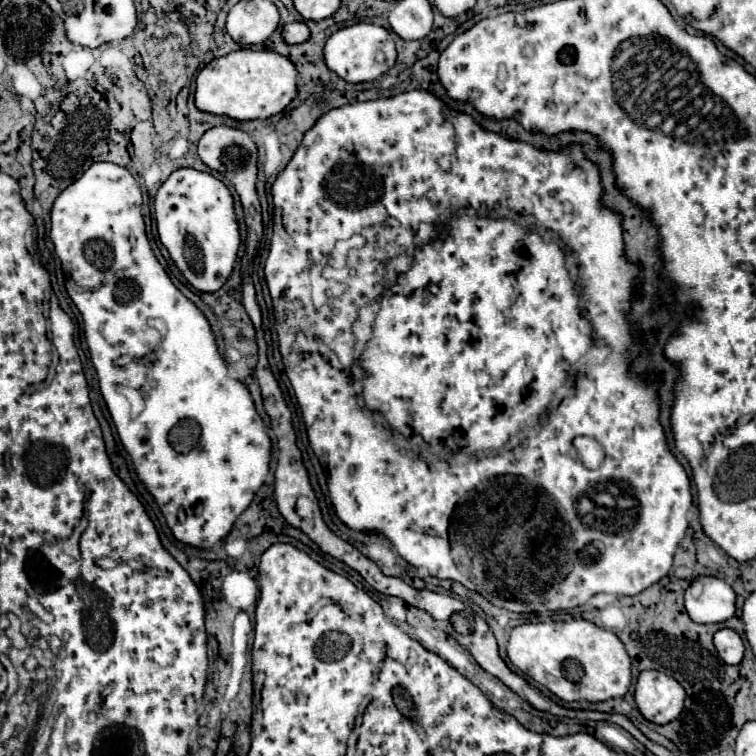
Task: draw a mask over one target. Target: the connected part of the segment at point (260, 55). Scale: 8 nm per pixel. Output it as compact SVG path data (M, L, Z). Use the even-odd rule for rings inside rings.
M236 50L214 58L196 76L196 108L234 120L270 118L282 112L296 96L296 66L270 50Z

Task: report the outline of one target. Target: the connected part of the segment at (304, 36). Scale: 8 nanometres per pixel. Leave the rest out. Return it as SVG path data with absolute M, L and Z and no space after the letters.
M290 22L290 24L284 24L282 28L282 38L288 44L302 44L308 40L308 36L310 36L310 30L304 22Z

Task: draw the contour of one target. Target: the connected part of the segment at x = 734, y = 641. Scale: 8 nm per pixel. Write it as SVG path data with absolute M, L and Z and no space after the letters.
M722 628L714 634L714 646L718 650L718 656L728 664L740 664L744 658L744 642L730 628Z

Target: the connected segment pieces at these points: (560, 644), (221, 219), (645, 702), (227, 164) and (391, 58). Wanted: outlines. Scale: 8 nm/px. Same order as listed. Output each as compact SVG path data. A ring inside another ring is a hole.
M584 618L568 620L567 622L530 622L516 626L508 640L508 658L510 662L526 676L536 680L538 684L546 686L552 694L556 694L564 702L606 702L610 698L622 698L630 684L630 656L626 654L618 636L610 630L598 628L596 624Z
M180 168L172 172L170 178L158 188L154 198L154 212L160 242L168 250L170 258L174 260L182 276L200 292L218 292L232 274L240 248L240 230L234 218L234 200L230 190L208 172L198 172L194 168Z
M646 670L636 682L634 698L646 720L654 724L668 724L680 716L686 694L674 678L658 670Z
M216 126L204 132L204 136L198 142L198 156L200 160L212 168L218 170L224 178L228 178L232 182L232 186L236 188L242 208L244 208L244 216L246 216L246 226L248 226L248 238L262 238L263 223L260 216L260 202L256 196L256 158L258 158L258 150L256 144L252 142L252 138L236 128L230 126Z
M358 22L354 26L346 26L336 30L324 46L324 62L326 66L336 72L342 80L358 84L358 82L370 82L376 80L378 76L382 76L388 68L394 66L396 62L396 48L394 48L394 40L388 34L388 30L384 30L382 26L376 26L372 22ZM382 52L384 60L376 60L376 54Z

